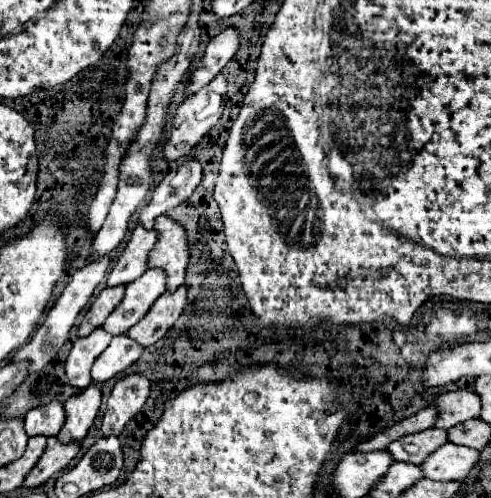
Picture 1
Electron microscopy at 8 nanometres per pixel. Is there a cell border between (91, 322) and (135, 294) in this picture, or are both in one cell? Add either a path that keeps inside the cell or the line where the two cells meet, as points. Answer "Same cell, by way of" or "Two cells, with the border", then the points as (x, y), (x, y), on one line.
Two cells, with the border (102, 327), (109, 314), (123, 300), (126, 290), (125, 286)

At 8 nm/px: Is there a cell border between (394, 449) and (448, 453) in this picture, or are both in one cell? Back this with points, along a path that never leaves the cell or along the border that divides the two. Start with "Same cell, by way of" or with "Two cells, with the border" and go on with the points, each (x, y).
Two cells, with the border (420, 465), (431, 452), (434, 452), (448, 441)

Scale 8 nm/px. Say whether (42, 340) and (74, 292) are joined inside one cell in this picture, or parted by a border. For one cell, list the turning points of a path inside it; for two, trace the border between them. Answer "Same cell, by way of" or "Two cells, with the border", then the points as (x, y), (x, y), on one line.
Same cell, by way of (60, 318)

